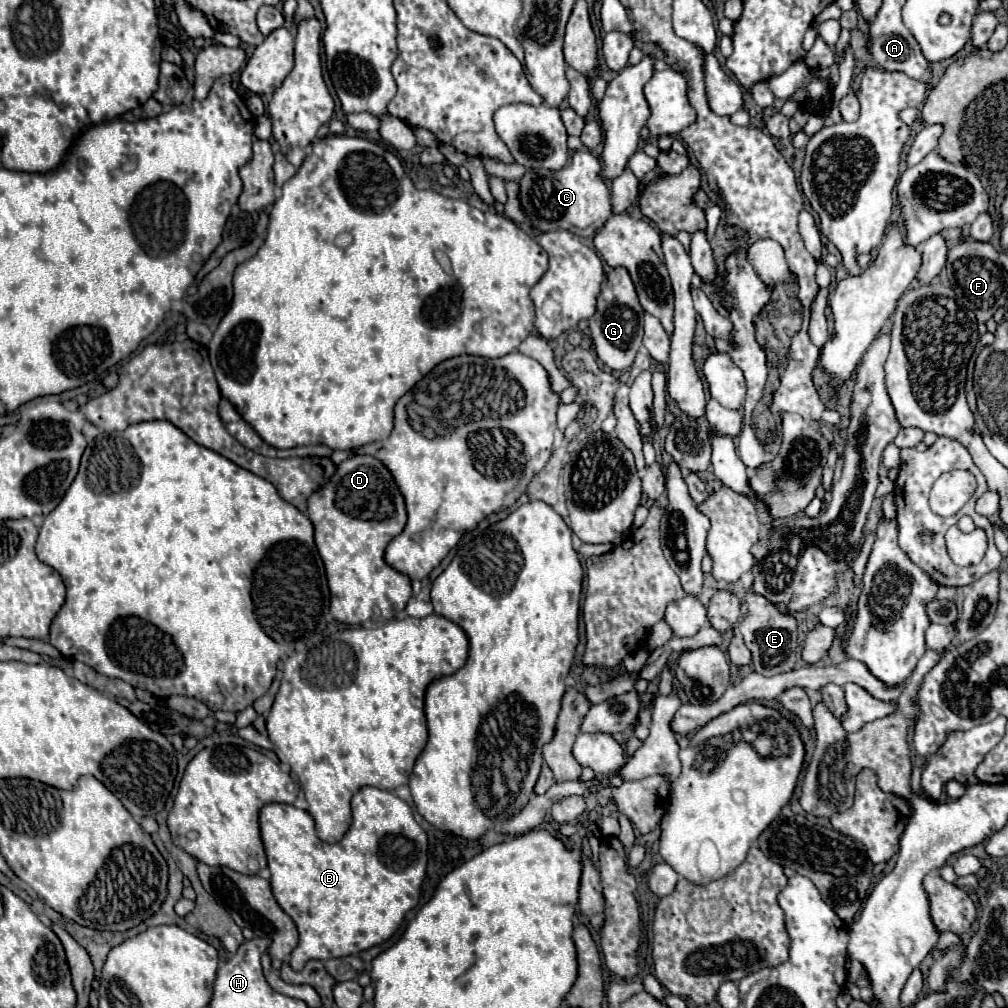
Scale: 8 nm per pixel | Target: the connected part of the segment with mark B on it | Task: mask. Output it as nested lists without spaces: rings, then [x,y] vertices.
[[[361,787],[353,799],[353,823],[337,843],[323,843],[307,811],[285,803],[269,803],[259,811],[261,839],[271,871],[271,891],[279,907],[295,921],[299,943],[291,953],[291,969],[301,971],[309,959],[357,955],[387,941],[401,925],[405,913],[419,903],[419,891],[427,865],[427,835],[417,827],[413,809],[395,793],[377,787]]]

